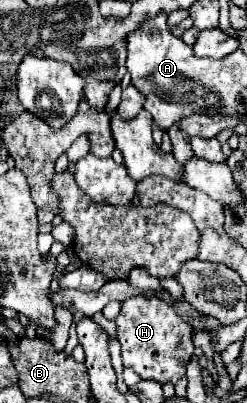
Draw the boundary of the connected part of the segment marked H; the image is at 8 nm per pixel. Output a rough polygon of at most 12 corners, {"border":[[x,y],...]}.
{"border":[[156,297],[114,319],[124,367],[178,383],[194,329]]}

